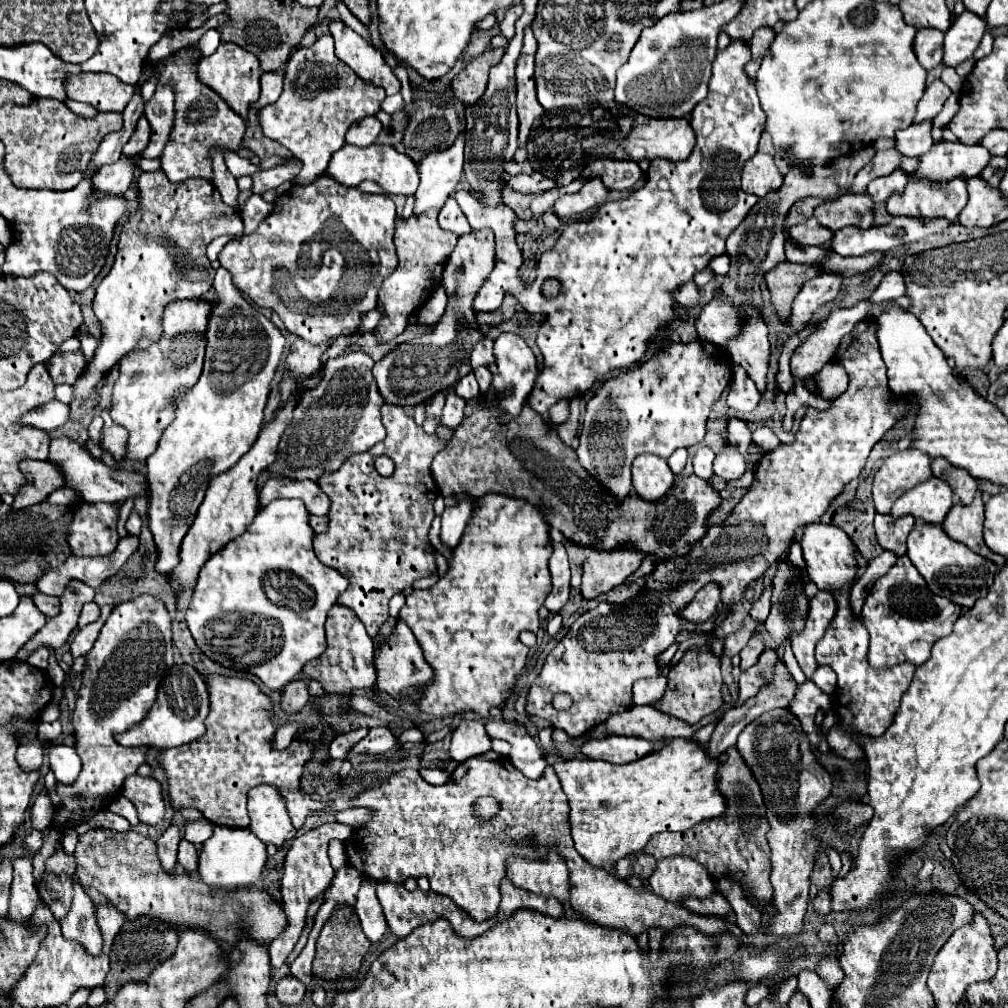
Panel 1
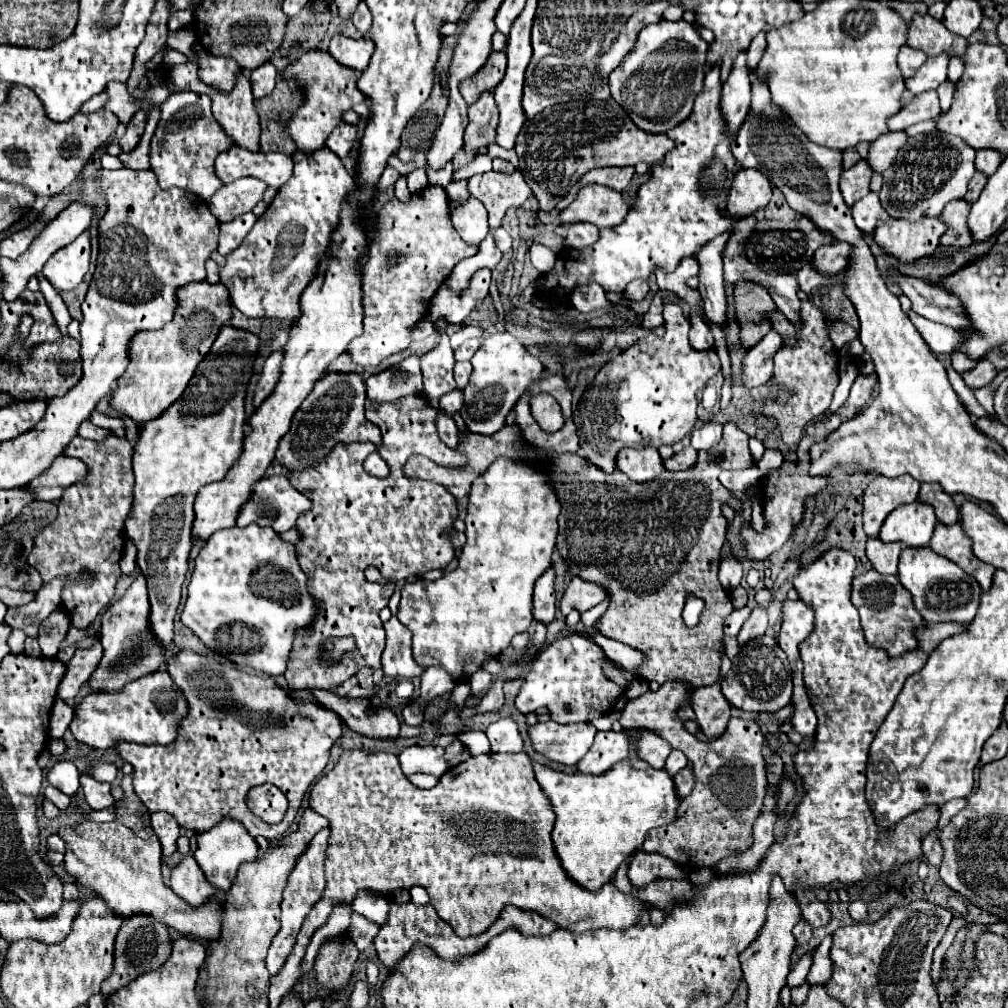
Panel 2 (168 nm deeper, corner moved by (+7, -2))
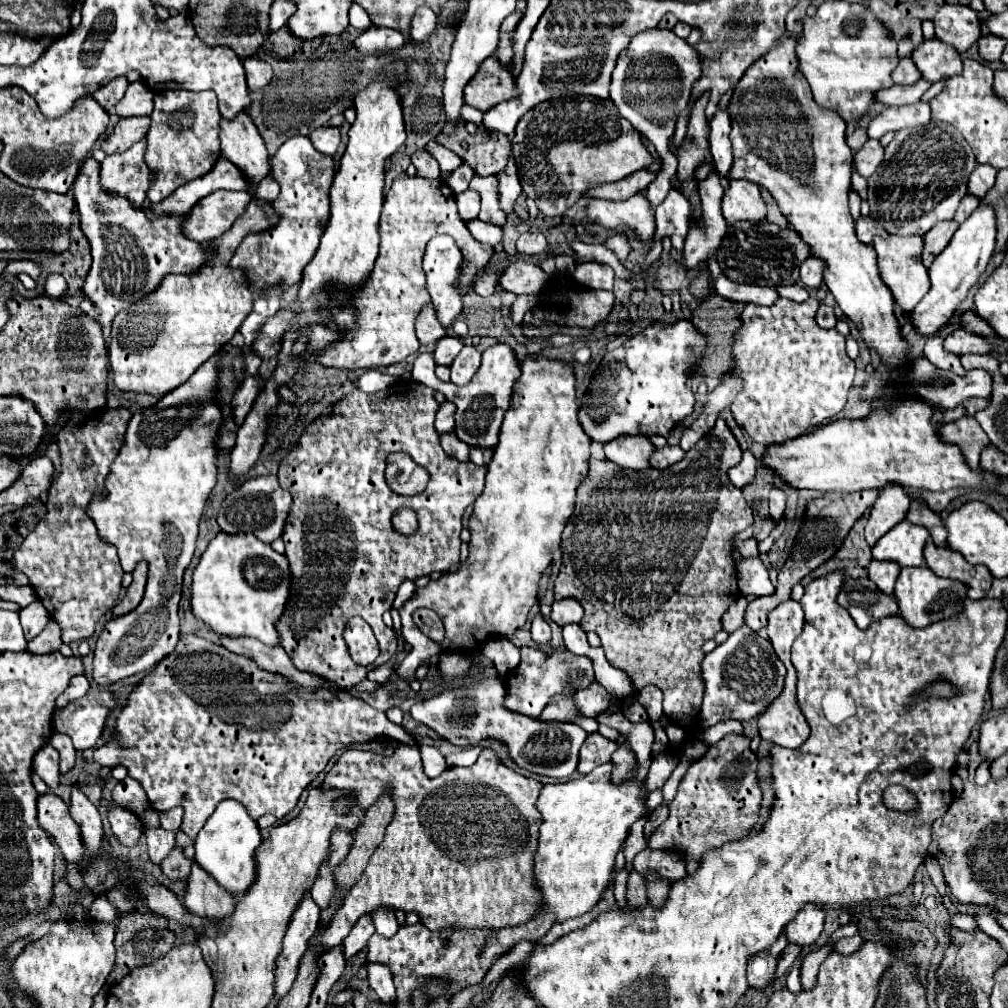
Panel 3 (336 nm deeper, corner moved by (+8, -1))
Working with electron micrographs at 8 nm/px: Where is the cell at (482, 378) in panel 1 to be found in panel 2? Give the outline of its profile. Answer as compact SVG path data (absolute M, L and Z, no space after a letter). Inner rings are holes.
M468 361L456 363L456 367L454 367L454 379L456 379L456 385L460 389L464 389L468 385L470 375L472 375L472 363L468 363Z

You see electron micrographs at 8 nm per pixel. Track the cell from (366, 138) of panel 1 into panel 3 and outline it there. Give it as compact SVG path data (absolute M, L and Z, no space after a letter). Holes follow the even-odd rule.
M321 126L321 128L315 128L313 132L309 132L309 140L313 142L315 150L319 150L321 154L327 154L327 156L333 156L339 142L341 142L341 136L339 136L339 128L333 128L333 126Z

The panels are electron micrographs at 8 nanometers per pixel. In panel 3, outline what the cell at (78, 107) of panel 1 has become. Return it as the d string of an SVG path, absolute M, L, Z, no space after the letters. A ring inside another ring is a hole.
M115 78L107 86L95 90L91 96L109 112L123 98L125 90L127 90L127 80L125 78Z

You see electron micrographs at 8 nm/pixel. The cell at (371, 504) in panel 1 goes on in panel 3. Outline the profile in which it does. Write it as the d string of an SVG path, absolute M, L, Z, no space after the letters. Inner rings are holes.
M399 380L383 392L363 392L353 388L347 396L335 402L327 414L313 420L299 442L287 452L279 464L279 484L293 496L289 516L283 528L285 556L291 566L291 592L281 618L275 622L279 632L279 644L285 648L293 664L301 672L333 680L345 690L353 688L367 678L369 670L385 664L397 650L397 638L391 628L381 620L383 612L393 606L397 588L405 580L417 580L437 570L447 570L459 562L459 534L463 530L463 514L483 492L485 470L473 462L455 462L447 458L439 446L439 434L435 434L433 420L439 410L435 390L415 380ZM393 452L409 454L419 466L429 472L427 488L417 496L399 496L385 482L385 460ZM411 506L419 518L417 534L403 536L393 530L391 516L395 508ZM361 616L371 624L377 640L381 642L381 654L371 666L359 666L351 660L347 644L343 640L343 628L347 618Z

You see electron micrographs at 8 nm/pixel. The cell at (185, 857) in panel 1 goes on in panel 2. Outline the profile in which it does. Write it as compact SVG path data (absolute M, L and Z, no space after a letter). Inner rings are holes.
M192 855L182 857L182 861L172 869L170 887L176 895L180 895L184 901L188 901L192 905L206 903L216 893L216 889L204 879L204 875Z

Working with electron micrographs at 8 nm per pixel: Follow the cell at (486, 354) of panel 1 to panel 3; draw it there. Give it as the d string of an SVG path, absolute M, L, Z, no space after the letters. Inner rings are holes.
M443 336L443 338L435 344L435 350L433 350L435 364L445 364L445 366L449 366L449 364L455 360L455 356L459 354L461 348L463 348L463 340L461 340L461 338Z

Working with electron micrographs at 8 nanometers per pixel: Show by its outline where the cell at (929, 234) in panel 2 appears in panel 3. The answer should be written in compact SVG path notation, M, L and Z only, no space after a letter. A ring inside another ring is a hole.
M887 236L887 238L875 238L873 248L877 250L877 264L881 280L887 284L887 288L893 294L893 300L899 308L913 310L919 300L929 290L929 274L927 268L919 262L919 254L923 248L923 238L915 236Z

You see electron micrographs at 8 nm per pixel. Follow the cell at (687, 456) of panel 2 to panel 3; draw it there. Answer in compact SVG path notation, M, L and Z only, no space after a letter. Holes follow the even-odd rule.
M663 446L663 448L655 448L653 454L649 456L649 464L653 468L667 468L675 462L679 462L683 458L683 450L679 450L679 446Z

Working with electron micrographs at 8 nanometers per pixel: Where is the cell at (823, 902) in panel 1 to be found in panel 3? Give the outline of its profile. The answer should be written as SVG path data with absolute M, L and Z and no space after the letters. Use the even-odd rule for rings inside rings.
M787 944L787 946L785 946L785 950L781 952L779 962L777 962L777 970L775 970L773 982L775 982L777 978L781 978L783 974L787 974L787 970L789 970L789 968L791 968L791 966L797 962L799 952L801 952L801 948L799 948L799 946L791 946L791 944Z

